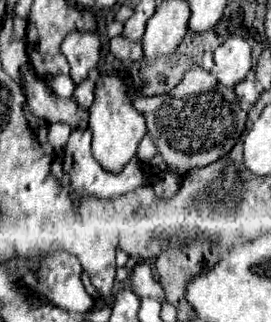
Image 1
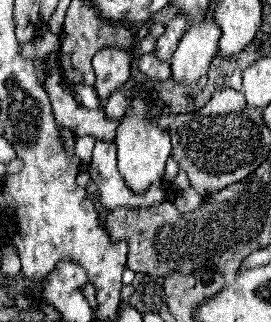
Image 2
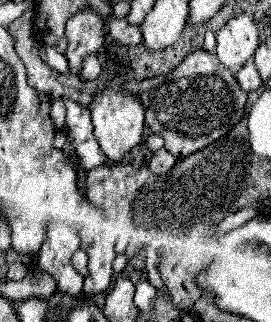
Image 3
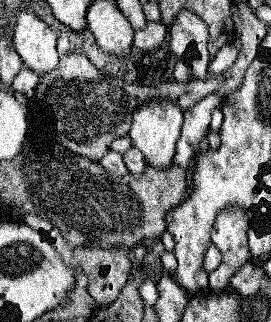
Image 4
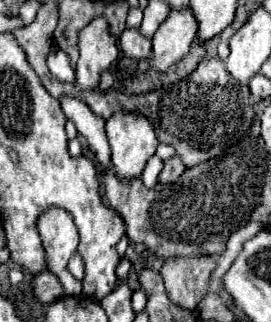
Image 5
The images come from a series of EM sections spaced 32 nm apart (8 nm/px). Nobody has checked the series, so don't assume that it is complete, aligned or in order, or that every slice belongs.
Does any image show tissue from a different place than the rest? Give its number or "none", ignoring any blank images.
none

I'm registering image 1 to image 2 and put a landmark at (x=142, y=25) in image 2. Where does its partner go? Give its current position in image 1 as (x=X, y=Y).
(x=111, y=8)

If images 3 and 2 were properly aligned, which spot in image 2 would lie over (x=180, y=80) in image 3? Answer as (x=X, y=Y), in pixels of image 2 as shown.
(x=207, y=118)

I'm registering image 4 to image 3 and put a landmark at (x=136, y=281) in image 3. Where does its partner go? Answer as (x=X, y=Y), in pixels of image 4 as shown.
(x=154, y=279)

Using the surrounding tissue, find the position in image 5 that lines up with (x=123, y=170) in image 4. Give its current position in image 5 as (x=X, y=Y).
(x=164, y=176)

